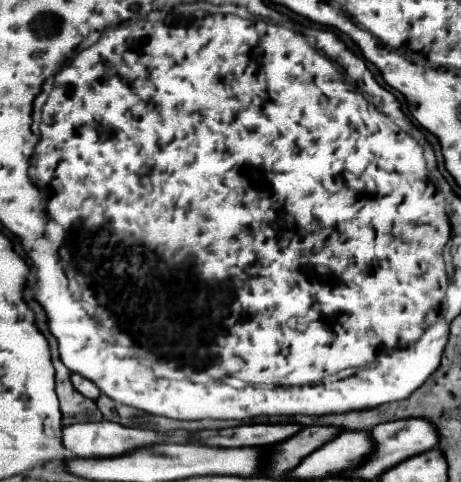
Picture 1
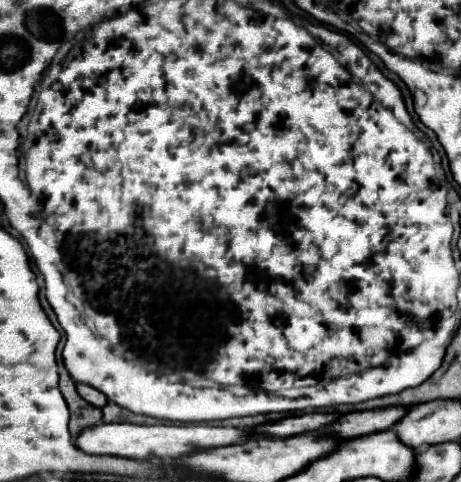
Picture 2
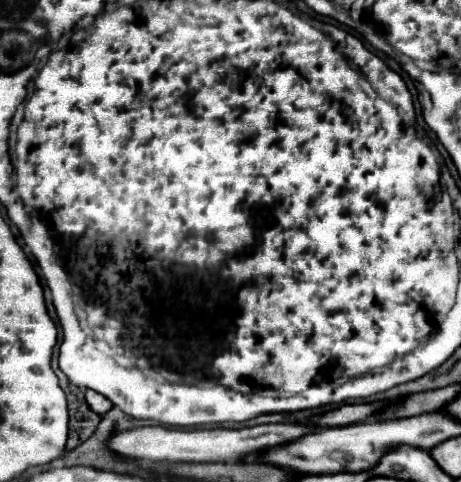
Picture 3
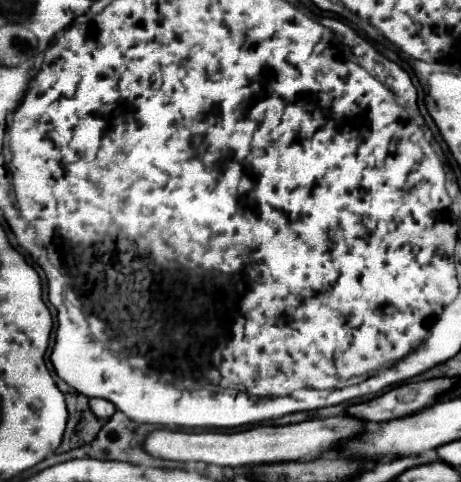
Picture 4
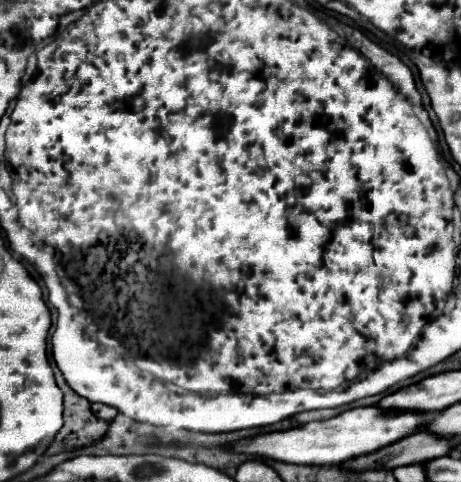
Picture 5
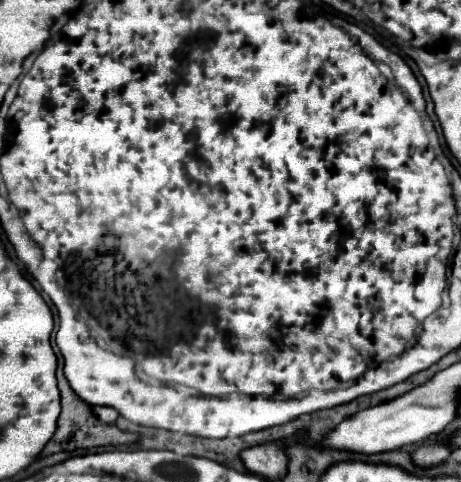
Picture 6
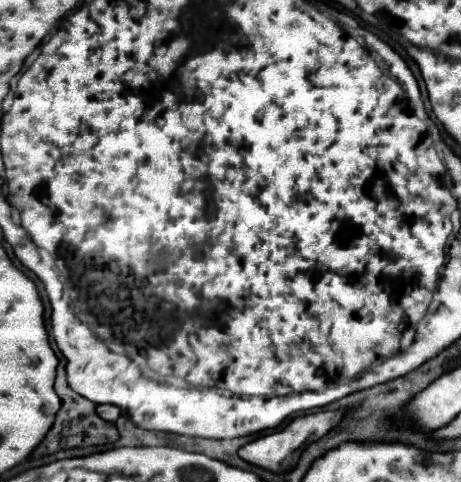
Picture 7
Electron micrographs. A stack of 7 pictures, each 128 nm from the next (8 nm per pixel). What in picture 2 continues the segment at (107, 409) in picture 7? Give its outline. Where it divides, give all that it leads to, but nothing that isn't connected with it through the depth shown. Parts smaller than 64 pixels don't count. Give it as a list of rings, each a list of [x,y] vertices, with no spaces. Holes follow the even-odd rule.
[[[78,384],[76,388],[78,388],[78,394],[80,394],[86,402],[90,402],[90,404],[94,404],[94,406],[98,406],[98,408],[102,408],[102,406],[108,402],[106,396],[104,396],[100,390],[96,390],[96,388],[88,386],[88,384]]]

